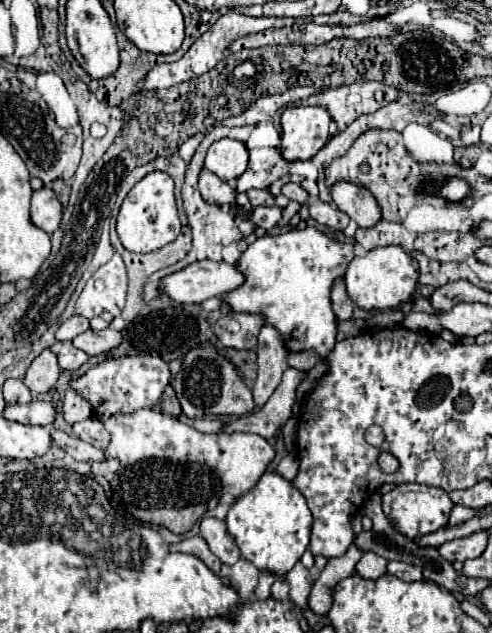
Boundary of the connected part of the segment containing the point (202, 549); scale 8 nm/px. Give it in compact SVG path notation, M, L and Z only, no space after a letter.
M192 536L192 538L186 538L186 540L178 542L178 544L172 544L170 550L172 550L172 552L192 554L192 556L200 558L212 572L216 572L216 574L220 572L222 562L218 560L218 556L214 556L214 554L210 552L210 548L208 548L208 544L206 544L206 540L204 540L202 536Z

